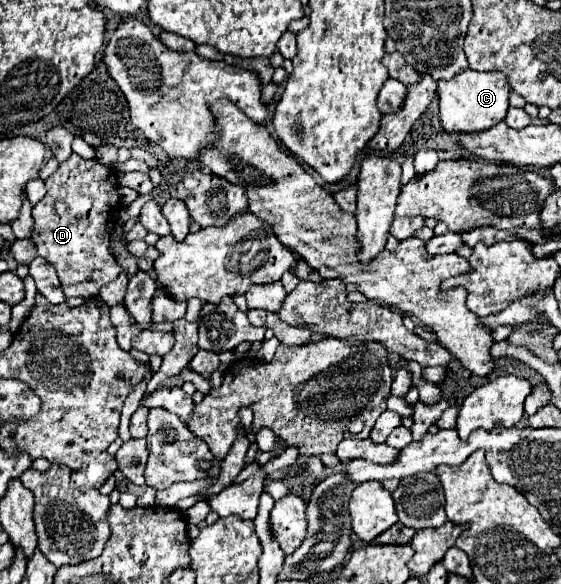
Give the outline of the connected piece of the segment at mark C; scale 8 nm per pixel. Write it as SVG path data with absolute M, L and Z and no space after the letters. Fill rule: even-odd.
M467 69L449 81L439 81L437 95L443 129L447 133L479 133L501 123L505 119L505 111L509 109L509 91L511 87L501 71L479 73Z

